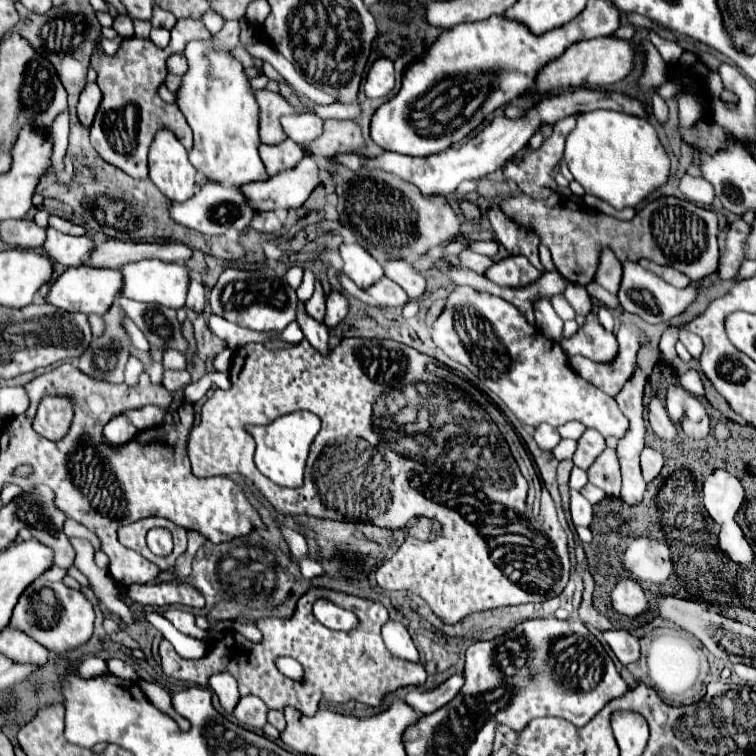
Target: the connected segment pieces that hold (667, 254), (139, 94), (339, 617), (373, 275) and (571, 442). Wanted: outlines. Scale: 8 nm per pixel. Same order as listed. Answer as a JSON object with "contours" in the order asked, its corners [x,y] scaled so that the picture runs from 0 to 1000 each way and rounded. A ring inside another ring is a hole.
{"contours":[[[[737,253],[724,263],[708,263],[687,255],[660,266],[660,276],[687,300],[708,308],[716,324],[729,332],[739,361],[763,377],[779,377],[784,372],[795,332],[800,329],[808,329],[819,345],[845,345],[853,340],[869,351],[893,353],[914,366],[914,372],[925,372],[948,356],[948,284],[940,276],[922,274],[914,266],[880,261],[845,276],[835,292],[821,292],[816,287],[784,279],[776,271],[766,271],[739,258]]],[[[237,25],[234,33],[226,38],[226,57],[218,65],[208,62],[200,52],[181,49],[165,52],[155,73],[142,73],[131,65],[131,60],[126,60],[120,89],[128,97],[128,110],[115,110],[110,115],[102,139],[102,155],[112,168],[120,168],[120,192],[142,216],[157,221],[179,237],[194,237],[194,200],[202,187],[202,176],[213,168],[224,168],[226,173],[231,173],[234,184],[247,197],[253,197],[253,171],[242,149],[234,144],[234,139],[218,136],[208,126],[208,115],[221,102],[221,75],[229,70],[239,70],[245,65],[245,57],[250,57],[253,52],[274,52],[276,46],[279,44],[266,28]],[[131,118],[136,120],[136,134]]],[[[419,795],[414,800],[414,813],[435,832],[443,832],[443,835],[464,835],[464,832],[472,832],[475,827],[475,819],[470,811],[464,808],[456,808],[435,795]]],[[[454,321],[448,327],[448,335],[454,343],[454,361],[462,369],[467,369],[478,382],[485,382],[488,377],[493,377],[496,372],[501,372],[507,366],[504,351],[485,332],[480,332],[478,324]]],[[[745,581],[745,583],[737,589],[737,594],[731,594],[731,602],[734,602],[739,610],[755,607],[758,599],[761,599],[761,594],[763,594],[763,583],[761,583],[761,581]]]]}

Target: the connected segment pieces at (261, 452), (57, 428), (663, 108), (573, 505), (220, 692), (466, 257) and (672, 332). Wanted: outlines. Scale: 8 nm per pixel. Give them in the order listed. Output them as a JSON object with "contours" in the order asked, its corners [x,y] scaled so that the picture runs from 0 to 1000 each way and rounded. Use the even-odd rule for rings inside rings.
{"contours":[[[[388,544],[364,554],[353,565],[329,565],[329,573],[337,578],[339,597],[336,602],[340,620],[356,631],[358,636],[374,644],[401,642],[403,612],[409,602],[409,591],[422,570],[422,552],[411,544]]],[[[60,522],[44,554],[44,567],[67,583],[83,581],[99,552],[97,538],[99,533],[89,522]]],[[[869,123],[864,126],[864,155],[866,155],[869,165],[880,165],[882,163],[882,139]]],[[[754,648],[754,679],[761,694],[779,694],[784,687],[784,668],[767,651]]],[[[287,890],[276,898],[276,909],[287,917],[292,935],[300,943],[308,943],[313,927],[316,927],[316,914],[313,914],[313,901],[306,890]]],[[[620,329],[610,332],[604,340],[607,340],[607,348],[610,348],[612,353],[626,356],[626,358],[631,358],[631,361],[642,361],[642,356],[652,348],[649,340],[644,340],[644,337],[634,337],[634,335],[626,335],[626,332],[620,332]]],[[[894,434],[882,435],[874,444],[872,452],[872,460],[878,468],[878,471],[889,478],[894,474],[896,467],[893,463],[893,456],[897,451],[896,447],[897,437]]]]}

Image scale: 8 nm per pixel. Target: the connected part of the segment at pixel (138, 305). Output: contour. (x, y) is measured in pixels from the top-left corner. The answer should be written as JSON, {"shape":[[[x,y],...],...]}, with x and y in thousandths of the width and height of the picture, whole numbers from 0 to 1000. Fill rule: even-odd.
{"shape":[[[157,396],[171,422],[192,440],[197,451],[197,470],[202,478],[213,478],[221,462],[237,467],[250,464],[250,451],[239,440],[239,427],[234,425],[234,411],[216,403],[197,403],[176,396]]]}

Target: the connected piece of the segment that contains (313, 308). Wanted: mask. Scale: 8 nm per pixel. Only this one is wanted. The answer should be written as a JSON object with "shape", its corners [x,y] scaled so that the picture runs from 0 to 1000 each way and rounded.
{"shape":[[[417,372],[417,385],[411,390],[411,396],[403,401],[406,414],[411,414],[411,419],[417,419],[419,425],[430,422],[430,385],[425,380],[425,372]]]}

